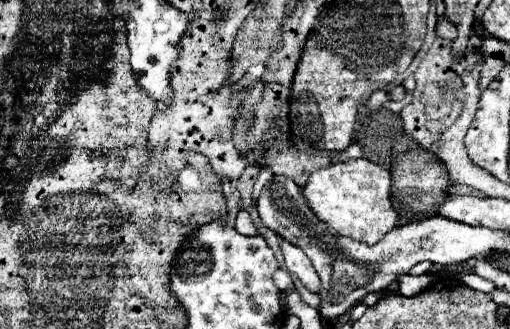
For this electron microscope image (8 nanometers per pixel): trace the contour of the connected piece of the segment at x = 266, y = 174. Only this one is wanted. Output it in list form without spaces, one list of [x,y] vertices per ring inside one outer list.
[[[267,166],[262,167],[262,169],[259,172],[258,178],[255,182],[255,185],[253,187],[253,194],[252,194],[253,204],[256,204],[264,185],[268,183],[268,181],[270,181],[272,177],[273,174],[271,169]]]

